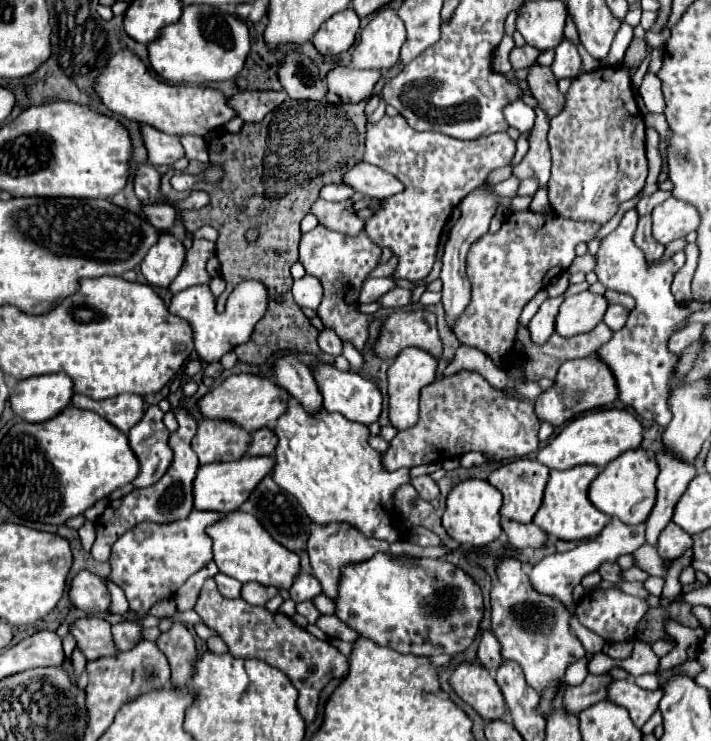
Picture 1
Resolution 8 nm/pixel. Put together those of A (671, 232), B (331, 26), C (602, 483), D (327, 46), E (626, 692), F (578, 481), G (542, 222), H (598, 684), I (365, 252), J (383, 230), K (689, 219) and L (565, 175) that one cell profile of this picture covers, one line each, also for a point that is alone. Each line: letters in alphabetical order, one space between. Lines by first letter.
A K
B D
C
E
F
G
H
I
J
L

